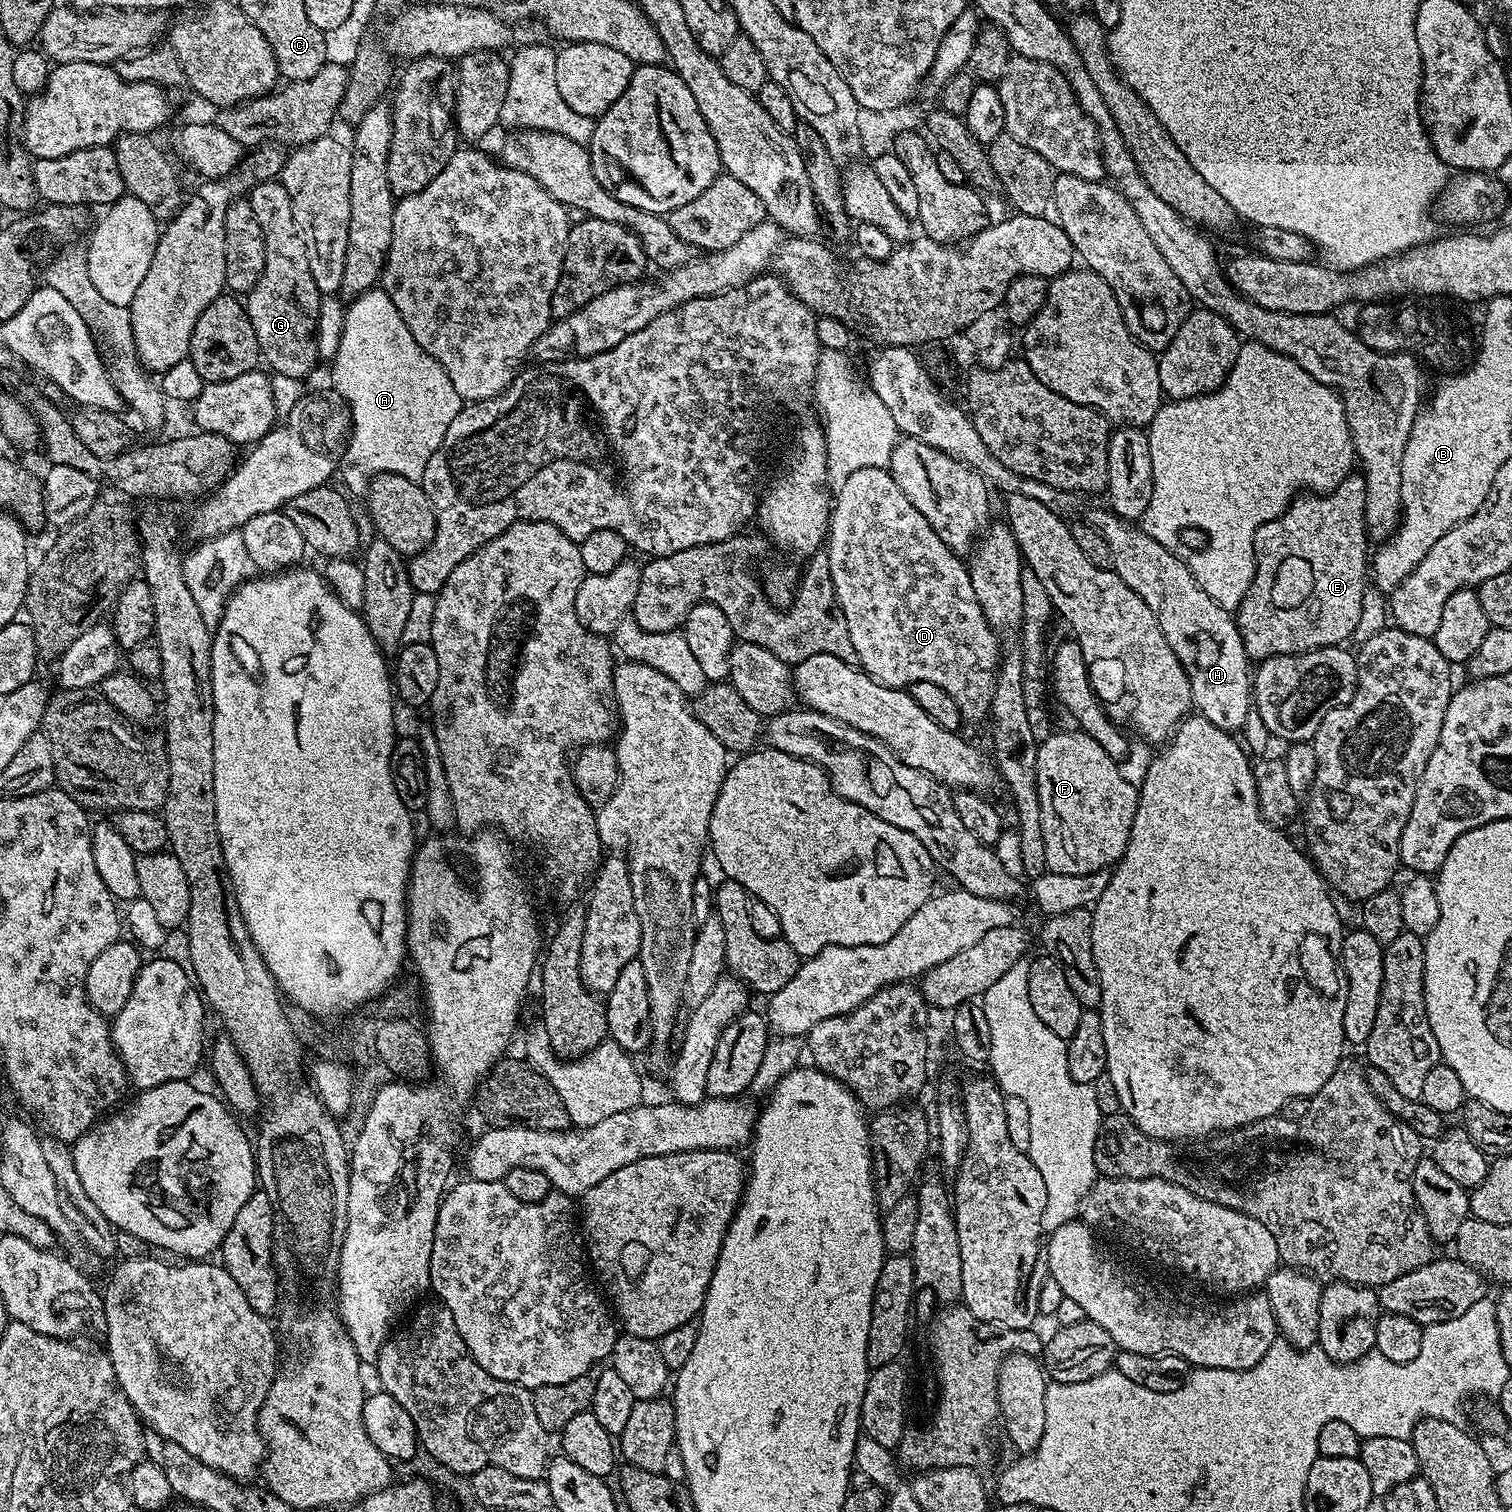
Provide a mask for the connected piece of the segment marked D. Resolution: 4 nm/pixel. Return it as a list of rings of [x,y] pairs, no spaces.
[[[888,468],[854,470],[835,489],[826,555],[836,601],[846,618],[859,667],[891,688],[907,689],[914,682],[934,682],[934,686],[942,686],[954,698],[954,706],[958,706],[965,725],[980,724],[983,720],[985,723],[992,710],[996,674],[1002,659],[1001,637],[982,614],[967,563],[955,556],[950,546],[934,534],[930,522],[914,510]]]

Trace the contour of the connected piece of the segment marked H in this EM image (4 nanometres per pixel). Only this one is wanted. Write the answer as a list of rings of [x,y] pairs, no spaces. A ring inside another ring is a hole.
[[[1101,508],[1086,516],[1087,523],[1106,538],[1106,546],[1110,546],[1112,555],[1112,571],[1119,574],[1122,582],[1126,582],[1126,586],[1130,586],[1130,590],[1134,590],[1134,594],[1138,594],[1138,598],[1142,598],[1158,618],[1158,626],[1162,634],[1166,634],[1170,650],[1178,654],[1190,678],[1195,711],[1214,722],[1214,726],[1233,734],[1239,733],[1248,715],[1253,715],[1254,701],[1250,658],[1244,649],[1235,615],[1218,606],[1218,602],[1198,586],[1187,563],[1181,557],[1179,560],[1169,545],[1154,542],[1154,538],[1145,534],[1143,527]]]

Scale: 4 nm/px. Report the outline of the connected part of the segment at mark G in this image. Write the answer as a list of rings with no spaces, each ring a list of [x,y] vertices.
[[[279,179],[262,182],[247,199],[266,242],[264,273],[246,296],[248,317],[258,338],[263,363],[268,363],[267,367],[277,376],[303,381],[318,363],[316,327],[322,297],[318,286],[314,286],[314,274],[310,274],[304,235],[296,225],[290,194],[286,194],[286,186]]]

